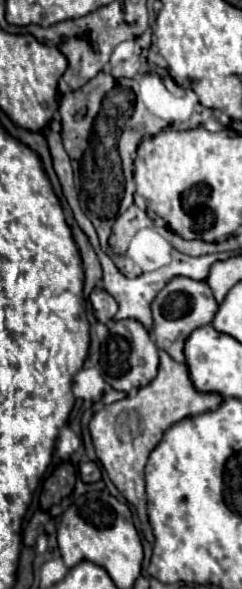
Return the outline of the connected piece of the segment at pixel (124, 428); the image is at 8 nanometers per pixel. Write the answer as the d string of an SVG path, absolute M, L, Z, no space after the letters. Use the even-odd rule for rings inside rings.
M164 350L159 351L158 375L152 383L142 389L132 390L120 401L106 405L102 411L94 413L90 421L92 443L96 455L106 469L110 481L124 495L124 499L134 505L136 515L142 525L142 533L148 543L154 541L152 527L146 517L146 489L144 489L144 465L148 461L150 451L162 441L164 431L168 431L174 423L202 415L206 411L218 409L222 397L218 393L198 393L188 377L188 367L176 363Z

